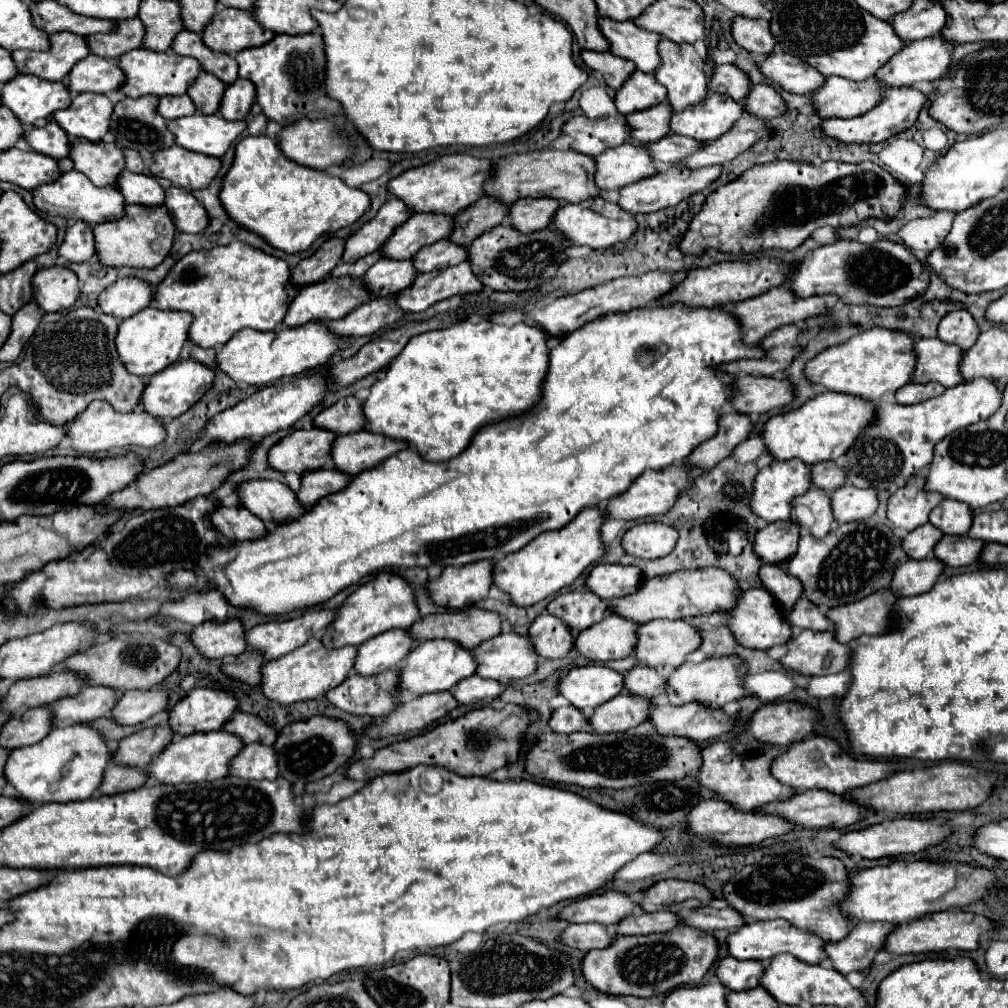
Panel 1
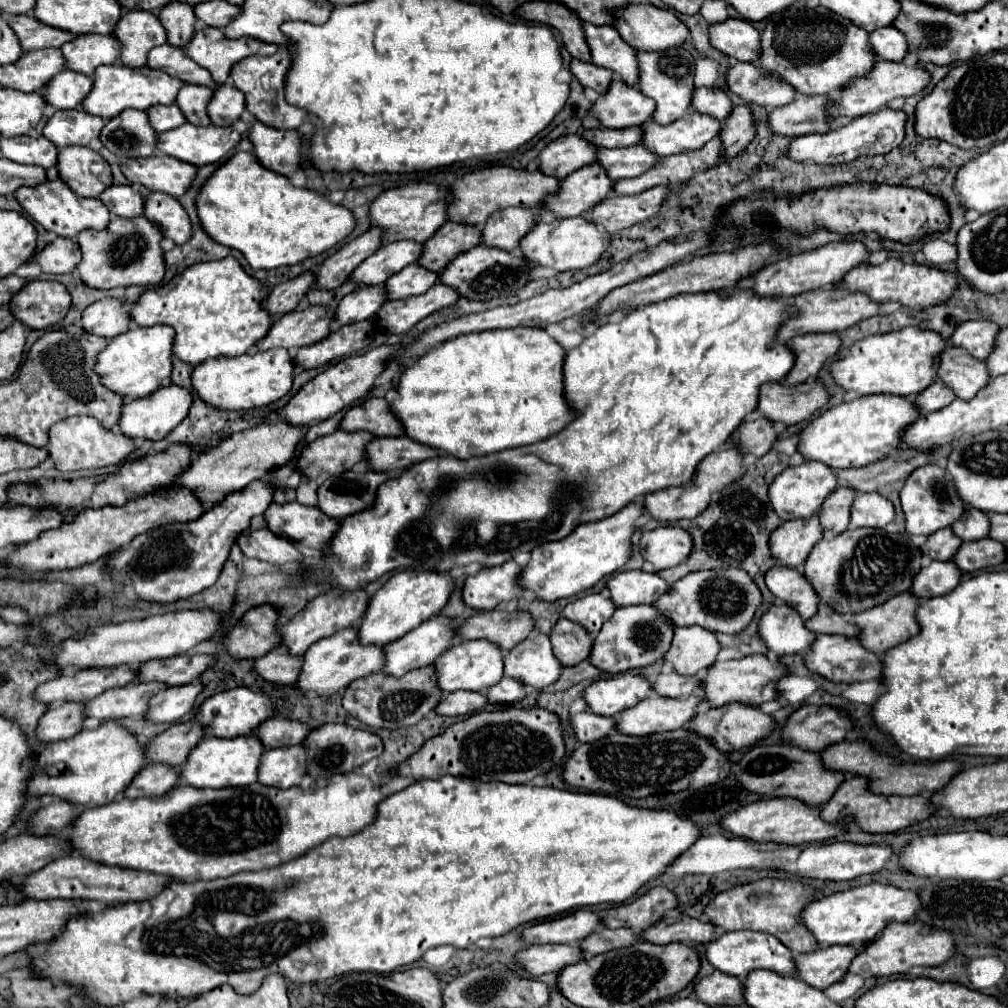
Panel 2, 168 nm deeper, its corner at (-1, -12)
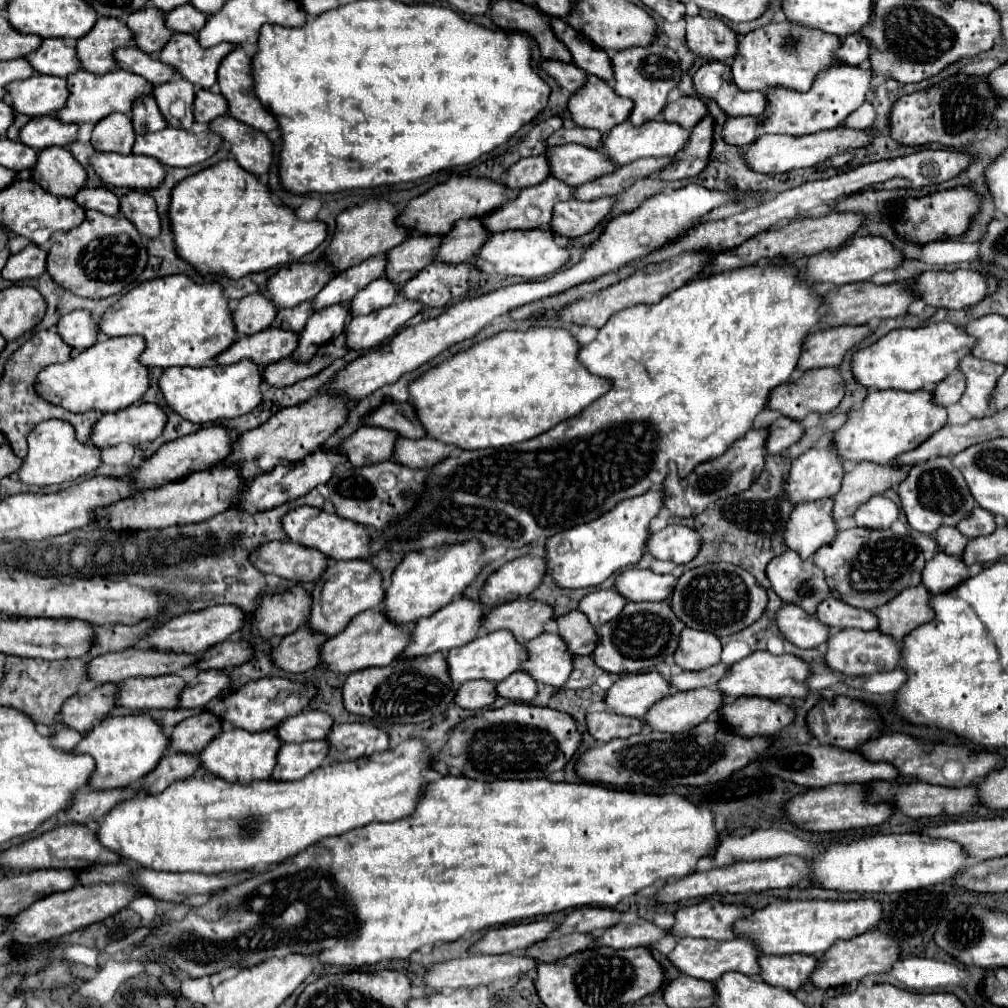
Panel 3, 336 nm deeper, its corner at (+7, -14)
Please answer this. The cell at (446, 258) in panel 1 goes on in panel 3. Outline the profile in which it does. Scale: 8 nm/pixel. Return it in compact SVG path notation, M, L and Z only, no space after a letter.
M377 278L351 300L351 314L359 316L359 314L369 314L373 310L391 306L395 304L397 296L399 296L399 286L387 282L387 278Z

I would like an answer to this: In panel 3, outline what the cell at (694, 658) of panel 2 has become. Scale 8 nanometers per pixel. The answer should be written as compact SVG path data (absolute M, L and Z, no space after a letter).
M685 628L675 650L675 664L683 670L705 670L715 666L721 656L721 642L717 636Z

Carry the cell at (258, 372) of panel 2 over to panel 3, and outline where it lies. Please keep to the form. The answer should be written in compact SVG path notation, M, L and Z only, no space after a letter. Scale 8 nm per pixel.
M243 360L231 366L213 364L201 368L171 368L165 370L159 378L159 388L167 400L167 404L179 412L183 418L207 424L215 420L229 420L235 416L243 416L255 410L261 404L261 384L263 384L263 370L255 366L251 360Z

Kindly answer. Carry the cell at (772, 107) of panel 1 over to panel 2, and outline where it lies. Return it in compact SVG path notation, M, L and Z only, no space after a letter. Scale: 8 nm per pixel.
M735 106L725 120L719 138L723 142L721 160L729 162L733 156L737 156L755 136L753 124L751 124L751 110L747 106Z

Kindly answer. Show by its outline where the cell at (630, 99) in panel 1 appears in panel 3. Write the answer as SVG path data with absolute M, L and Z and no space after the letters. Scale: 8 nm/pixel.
M589 76L583 90L575 92L569 100L569 112L577 126L595 128L607 134L613 126L627 120L633 110L629 98L621 98L601 78Z

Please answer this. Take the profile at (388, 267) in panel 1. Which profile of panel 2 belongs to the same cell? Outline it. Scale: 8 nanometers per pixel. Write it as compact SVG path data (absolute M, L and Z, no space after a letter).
M383 286L357 288L339 302L335 310L335 320L339 324L353 324L353 322L369 320L385 304L385 300L387 298L383 292Z

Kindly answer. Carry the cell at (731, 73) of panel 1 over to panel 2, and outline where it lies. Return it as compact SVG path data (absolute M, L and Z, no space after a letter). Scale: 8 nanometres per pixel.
M711 86L711 88L697 88L693 92L691 108L697 110L699 114L709 114L715 120L723 122L727 118L727 112L731 112L733 104L723 90Z

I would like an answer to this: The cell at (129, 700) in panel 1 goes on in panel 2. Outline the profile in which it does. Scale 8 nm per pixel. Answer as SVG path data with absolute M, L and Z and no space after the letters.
M201 682L171 686L151 698L149 712L145 716L153 722L175 722L195 706L195 700L201 692L203 692Z

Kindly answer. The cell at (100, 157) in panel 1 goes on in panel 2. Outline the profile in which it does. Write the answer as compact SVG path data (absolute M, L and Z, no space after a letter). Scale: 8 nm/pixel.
M67 146L63 150L59 150L59 156L57 156L57 172L59 172L59 178L79 196L89 196L89 198L97 198L103 188L111 186L113 184L113 178L111 178L111 168L109 164L103 160L101 154L93 152L91 148L83 148L83 146Z

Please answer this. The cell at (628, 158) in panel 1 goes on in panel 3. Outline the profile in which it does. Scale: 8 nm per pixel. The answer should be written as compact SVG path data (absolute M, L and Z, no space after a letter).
M551 176L545 182L537 184L537 186L529 186L523 188L519 192L519 196L507 204L503 204L499 210L495 210L493 214L489 214L483 224L487 226L489 232L503 232L503 230L527 230L527 228L547 228L551 222L551 214L553 214L553 206L559 200L567 200L573 198L575 188L567 186L563 180Z

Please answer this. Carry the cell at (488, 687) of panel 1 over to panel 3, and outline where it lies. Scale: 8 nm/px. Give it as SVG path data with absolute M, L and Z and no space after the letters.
M517 670L511 676L507 676L505 680L501 680L495 688L499 690L501 698L509 698L513 702L531 702L537 694L535 680L521 670Z

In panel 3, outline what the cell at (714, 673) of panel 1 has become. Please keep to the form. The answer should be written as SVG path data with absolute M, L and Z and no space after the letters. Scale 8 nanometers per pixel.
M753 652L747 658L735 662L729 666L729 672L725 678L719 680L717 688L725 694L725 698L739 698L739 696L759 696L769 700L781 700L781 698L803 698L809 694L805 680L811 676L809 666L791 654L773 656L769 652Z

